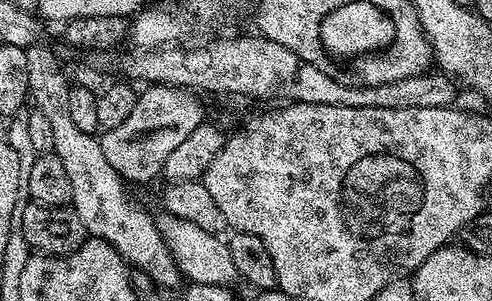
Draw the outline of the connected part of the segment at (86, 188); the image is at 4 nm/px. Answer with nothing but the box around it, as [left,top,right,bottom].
[25,43,182,285]

